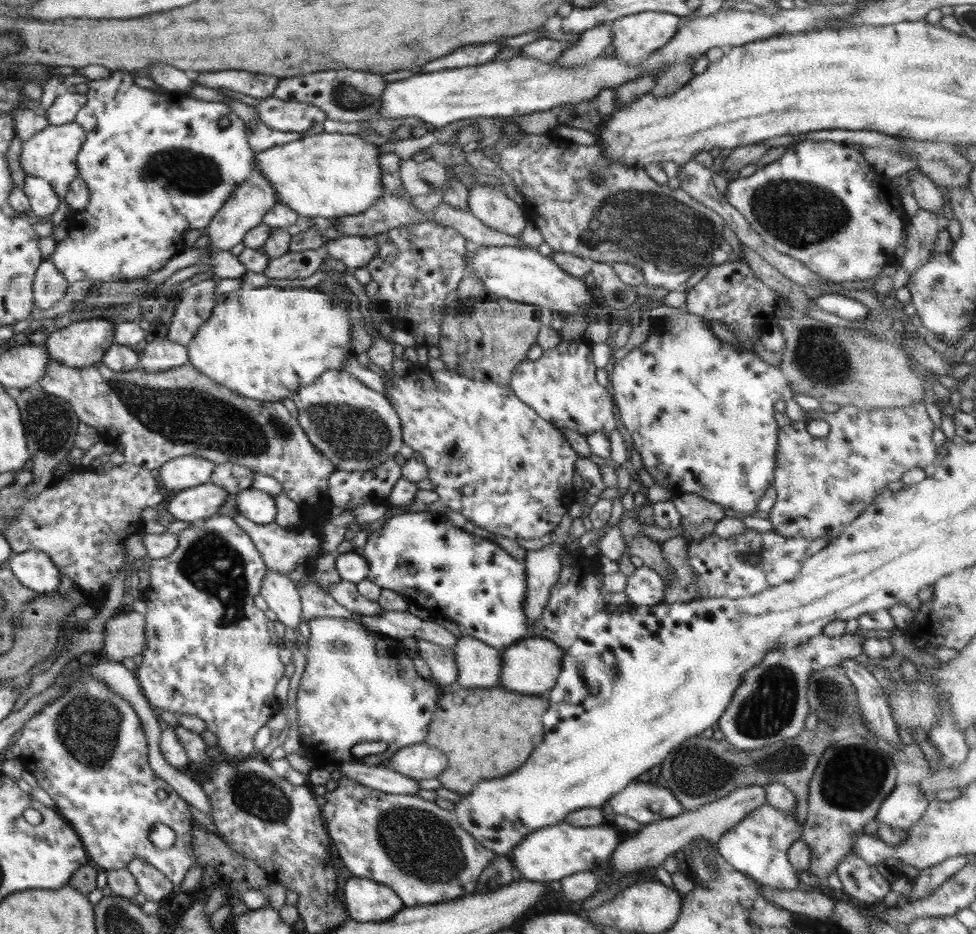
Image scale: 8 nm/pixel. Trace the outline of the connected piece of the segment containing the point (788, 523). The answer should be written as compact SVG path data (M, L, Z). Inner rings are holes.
M915 402L905 407L886 407L865 409L852 405L839 406L834 413L822 409L806 412L804 418L779 427L777 434L776 468L772 486L776 488L777 497L769 510L768 520L774 526L773 531L782 536L832 539L849 526L865 508L874 503L874 496L910 469L925 469L934 464L937 447L932 441L935 424L931 421L925 404ZM822 419L828 422L830 430L827 436L812 437L806 431L811 420Z

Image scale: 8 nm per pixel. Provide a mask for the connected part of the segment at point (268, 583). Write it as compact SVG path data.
M268 569L262 579L259 594L285 626L298 627L303 620L299 590L288 575Z

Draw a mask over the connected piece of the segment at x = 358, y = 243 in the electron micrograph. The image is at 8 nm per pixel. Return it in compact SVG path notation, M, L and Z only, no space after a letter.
M340 236L338 240L330 241L321 246L324 257L341 260L348 268L358 269L366 267L378 251L374 237Z

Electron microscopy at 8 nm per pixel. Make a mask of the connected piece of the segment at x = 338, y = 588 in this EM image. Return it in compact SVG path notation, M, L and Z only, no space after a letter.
M341 578L337 583L331 584L329 593L338 604L342 604L344 608L360 615L379 615L381 613L382 608L378 602L368 600L357 591L357 583Z

